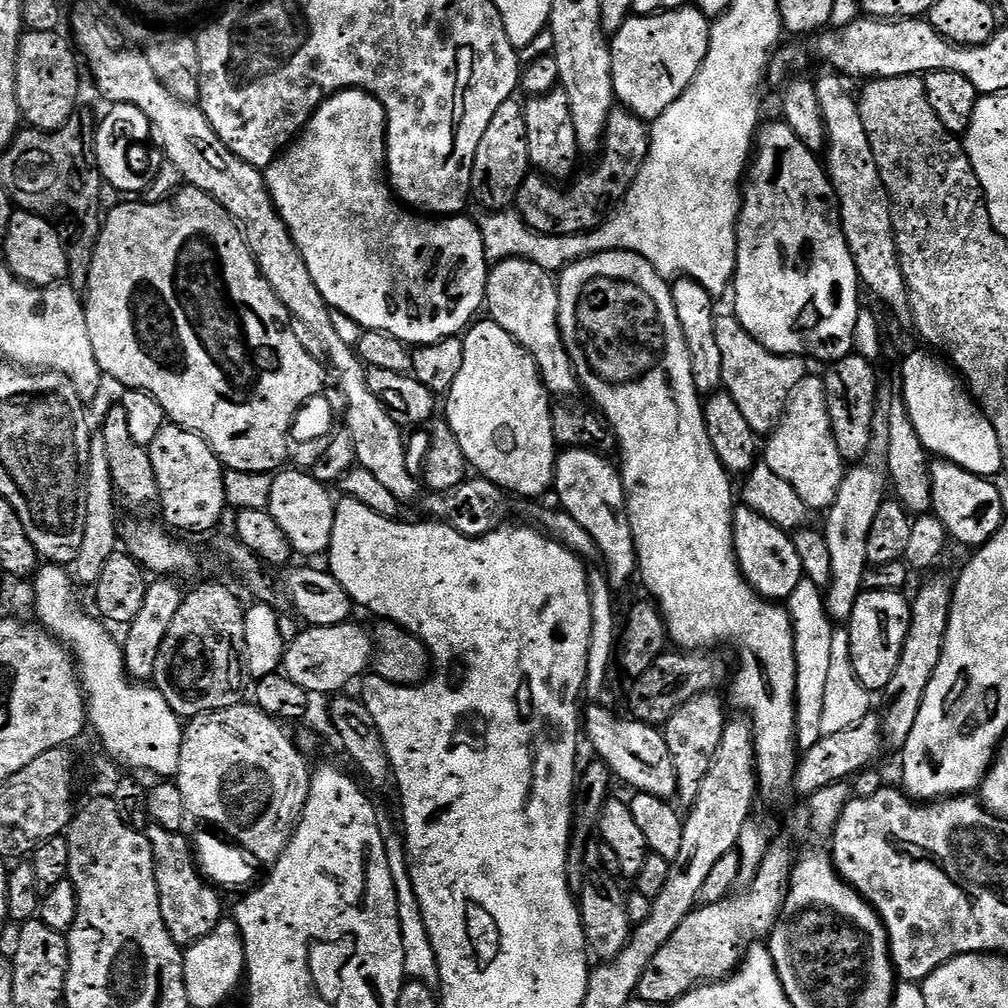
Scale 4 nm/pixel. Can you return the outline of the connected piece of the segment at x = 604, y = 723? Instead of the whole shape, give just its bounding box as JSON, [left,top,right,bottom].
[582,708,676,801]

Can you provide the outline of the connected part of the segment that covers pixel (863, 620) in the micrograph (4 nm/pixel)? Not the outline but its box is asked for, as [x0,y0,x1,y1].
[846,591,912,694]

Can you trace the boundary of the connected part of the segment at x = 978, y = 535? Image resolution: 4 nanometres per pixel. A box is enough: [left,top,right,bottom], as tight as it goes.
[930,459,1006,550]

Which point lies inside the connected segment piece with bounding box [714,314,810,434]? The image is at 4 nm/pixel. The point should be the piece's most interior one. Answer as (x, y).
(759, 381)

